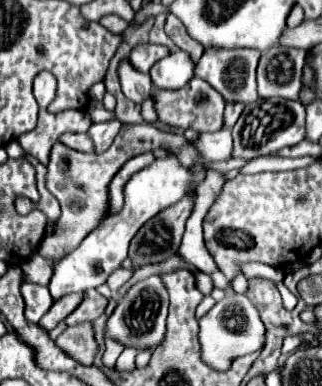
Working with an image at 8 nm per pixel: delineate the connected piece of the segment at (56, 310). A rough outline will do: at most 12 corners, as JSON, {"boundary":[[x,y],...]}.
{"boundary":[[83,294],[53,302],[39,326],[51,332],[81,304]]}

